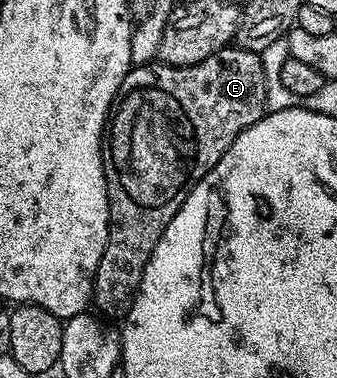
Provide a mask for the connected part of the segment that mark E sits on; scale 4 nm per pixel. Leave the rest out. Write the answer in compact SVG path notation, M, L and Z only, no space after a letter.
M235 45L223 47L218 53L206 57L206 61L198 61L194 65L172 67L169 63L153 61L140 66L133 66L132 70L126 73L126 77L116 94L116 100L112 102L110 126L106 131L104 176L106 177L106 193L108 194L108 240L106 241L106 249L102 253L102 261L98 261L96 276L92 278L92 303L101 316L112 321L120 321L128 314L136 299L136 291L140 288L140 282L144 276L146 265L152 256L154 245L158 245L162 233L166 233L166 225L170 225L174 213L178 213L178 209L182 209L182 205L188 194L194 189L194 185L198 185L198 181L202 181L202 177L206 177L206 173L210 173L210 169L214 169L214 165L218 165L218 161L226 153L226 149L230 149L232 142L246 128L257 123L266 114L267 80L268 75L264 72L263 58L257 52L247 51Z

